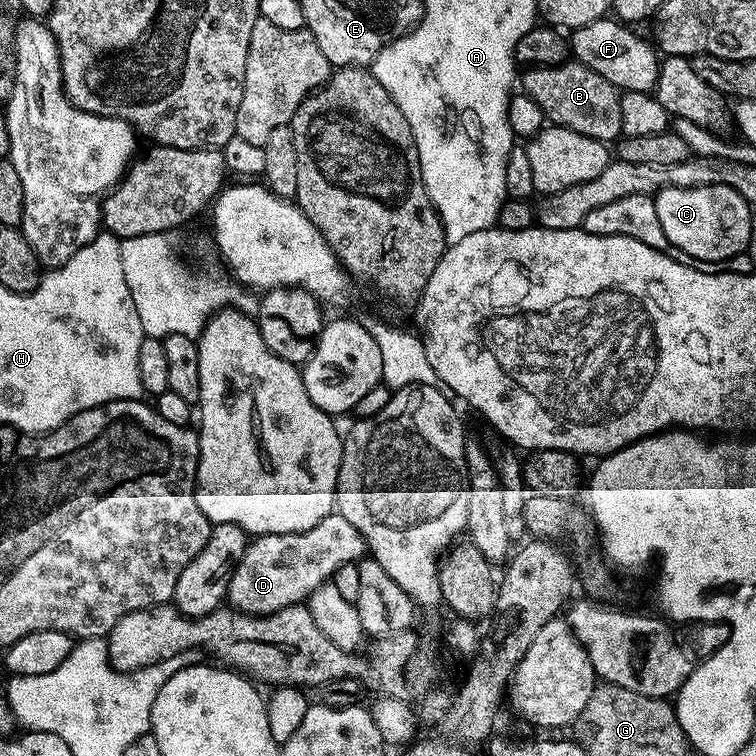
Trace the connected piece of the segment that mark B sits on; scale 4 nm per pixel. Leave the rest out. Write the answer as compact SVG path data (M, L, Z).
M565 62L556 67L529 67L525 72L528 73L524 76L522 92L541 107L553 125L605 142L615 141L621 135L621 93L606 82L602 74L594 74L594 70L579 62Z

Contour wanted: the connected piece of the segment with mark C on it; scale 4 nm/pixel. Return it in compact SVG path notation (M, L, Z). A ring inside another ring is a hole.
M725 184L694 186L693 188L664 188L655 197L658 222L666 233L669 245L689 261L717 260L723 262L740 252L748 251L751 236L753 205Z

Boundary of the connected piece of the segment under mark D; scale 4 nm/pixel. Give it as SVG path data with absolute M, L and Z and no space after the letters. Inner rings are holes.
M333 512L317 526L294 534L255 537L235 566L228 583L227 603L252 616L265 616L280 609L295 607L312 595L314 589L329 581L340 564L362 560L367 544L358 530L341 514Z

